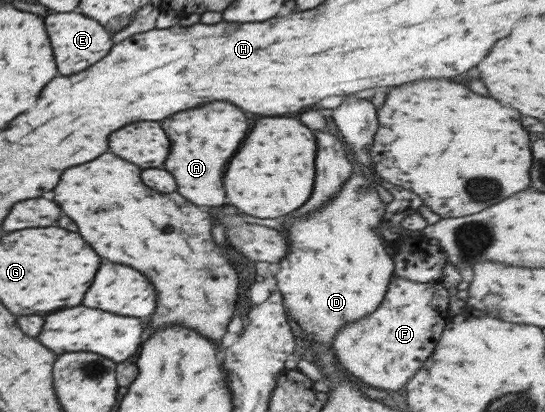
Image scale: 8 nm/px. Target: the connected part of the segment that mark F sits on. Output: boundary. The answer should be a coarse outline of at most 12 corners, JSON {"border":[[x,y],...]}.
{"border":[[392,275],[332,355],[365,386],[399,391],[449,321],[441,283]]}

